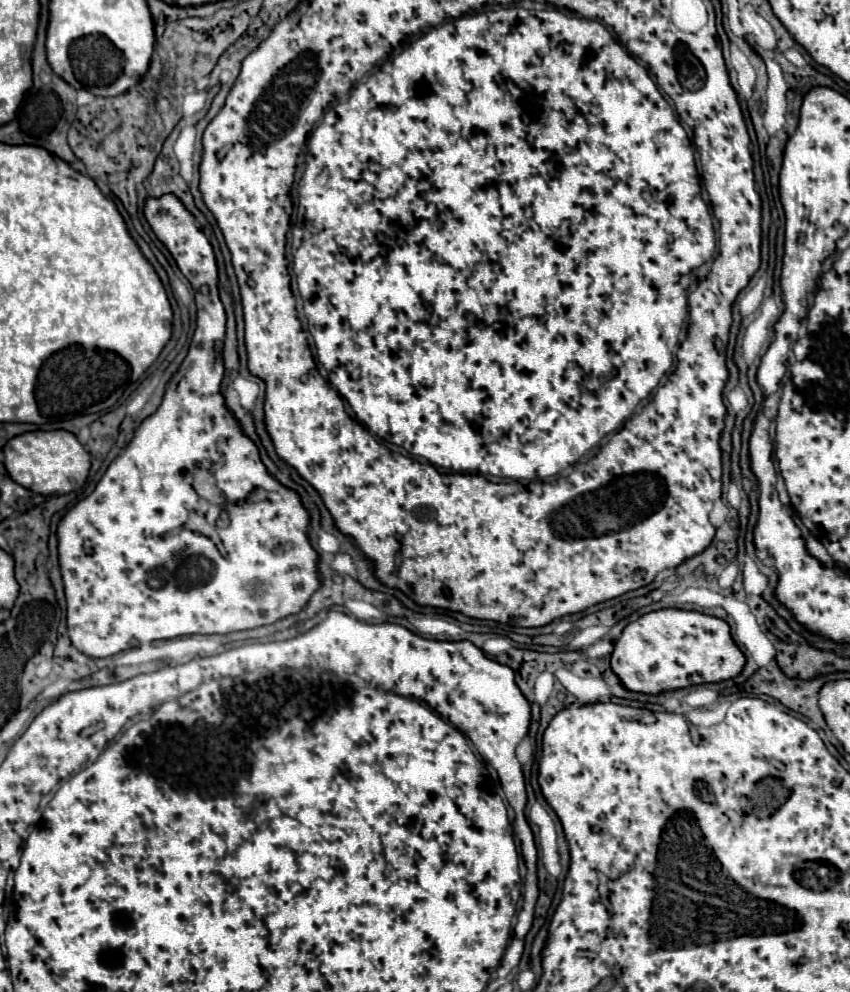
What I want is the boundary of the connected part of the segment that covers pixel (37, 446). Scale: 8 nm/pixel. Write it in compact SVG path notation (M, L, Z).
M35 430L19 434L3 446L3 454L9 476L17 484L45 496L79 490L91 468L89 452L81 446L77 436L67 430Z

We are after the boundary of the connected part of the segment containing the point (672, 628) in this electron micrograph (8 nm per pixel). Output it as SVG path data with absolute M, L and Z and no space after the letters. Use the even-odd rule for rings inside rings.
M677 608L649 612L639 620L627 624L623 634L615 640L615 648L611 654L611 668L619 676L621 684L631 692L643 692L653 696L665 690L689 688L695 684L709 684L709 682L723 682L735 678L743 670L743 666L745 666L745 656L733 642L729 624L725 620L701 612L677 610Z

